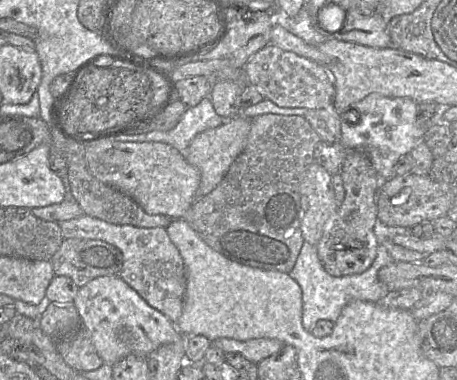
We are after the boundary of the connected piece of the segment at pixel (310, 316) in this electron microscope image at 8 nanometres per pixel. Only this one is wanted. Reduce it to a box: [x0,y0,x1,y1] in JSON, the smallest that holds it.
[289,242,395,332]

